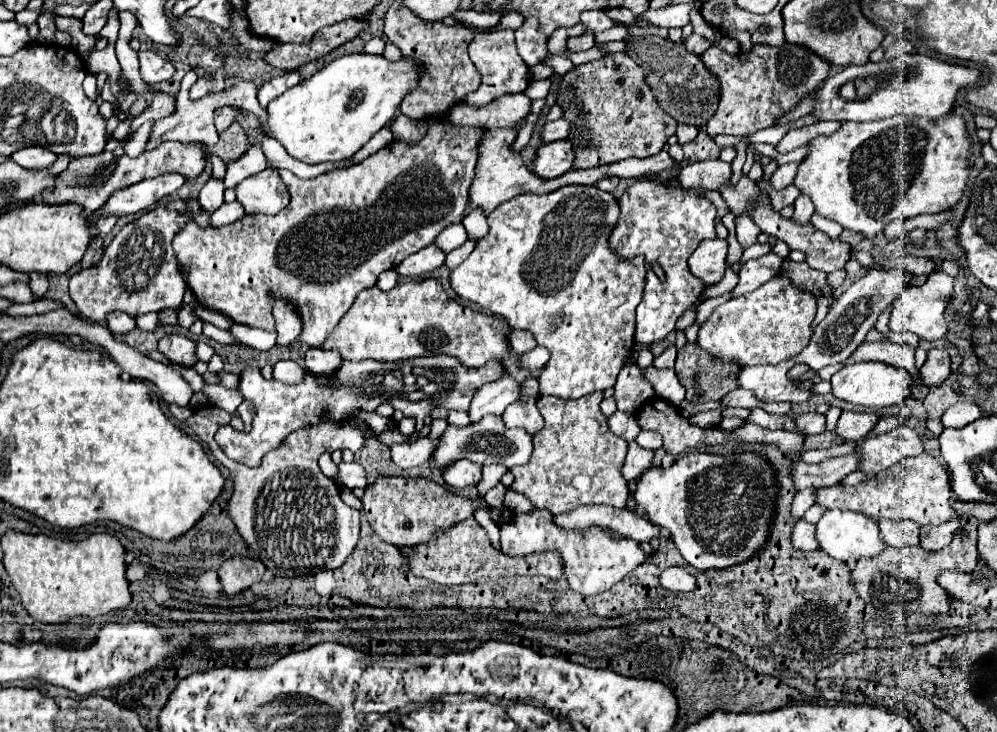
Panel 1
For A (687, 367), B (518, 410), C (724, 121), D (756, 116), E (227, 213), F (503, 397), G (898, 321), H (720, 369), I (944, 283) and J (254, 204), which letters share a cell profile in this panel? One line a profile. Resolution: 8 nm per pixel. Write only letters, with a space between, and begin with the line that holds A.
A H
B
C D
E
F
G I
J

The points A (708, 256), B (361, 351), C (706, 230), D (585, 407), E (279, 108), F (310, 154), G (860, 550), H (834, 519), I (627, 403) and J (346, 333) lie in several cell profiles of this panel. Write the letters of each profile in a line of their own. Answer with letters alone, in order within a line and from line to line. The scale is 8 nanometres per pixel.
A
B J
C
D
E F
G H
I

